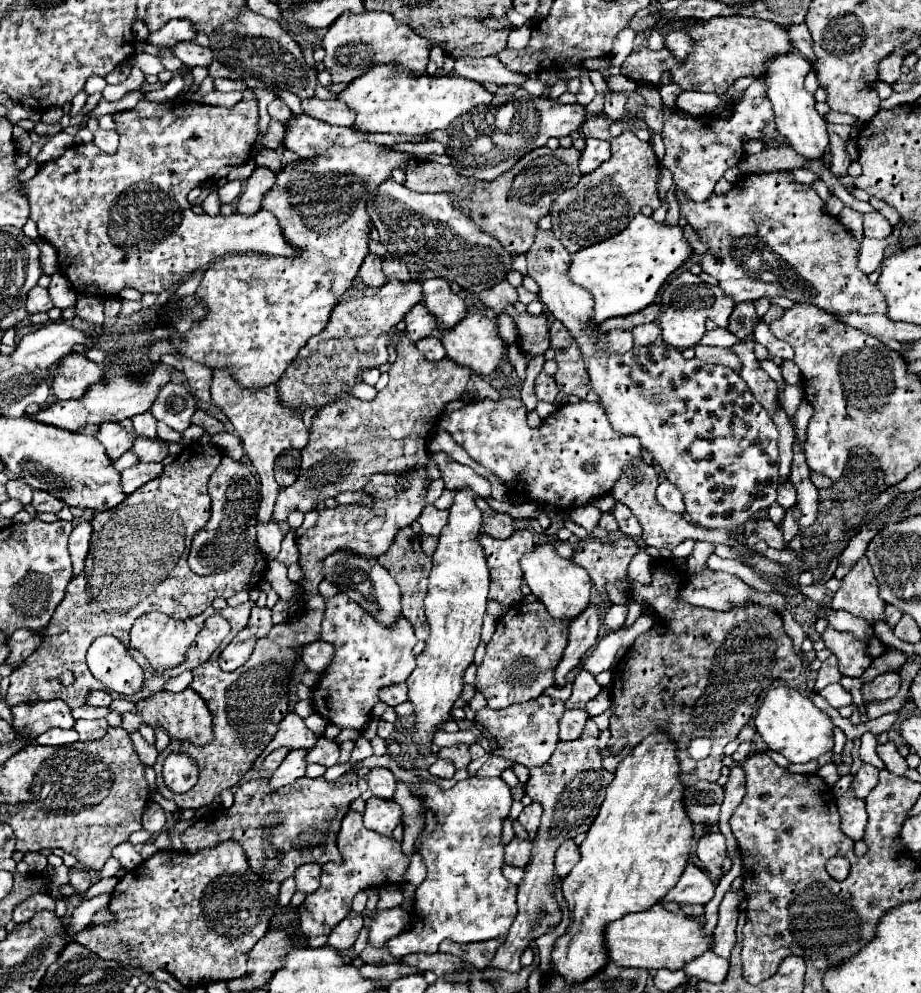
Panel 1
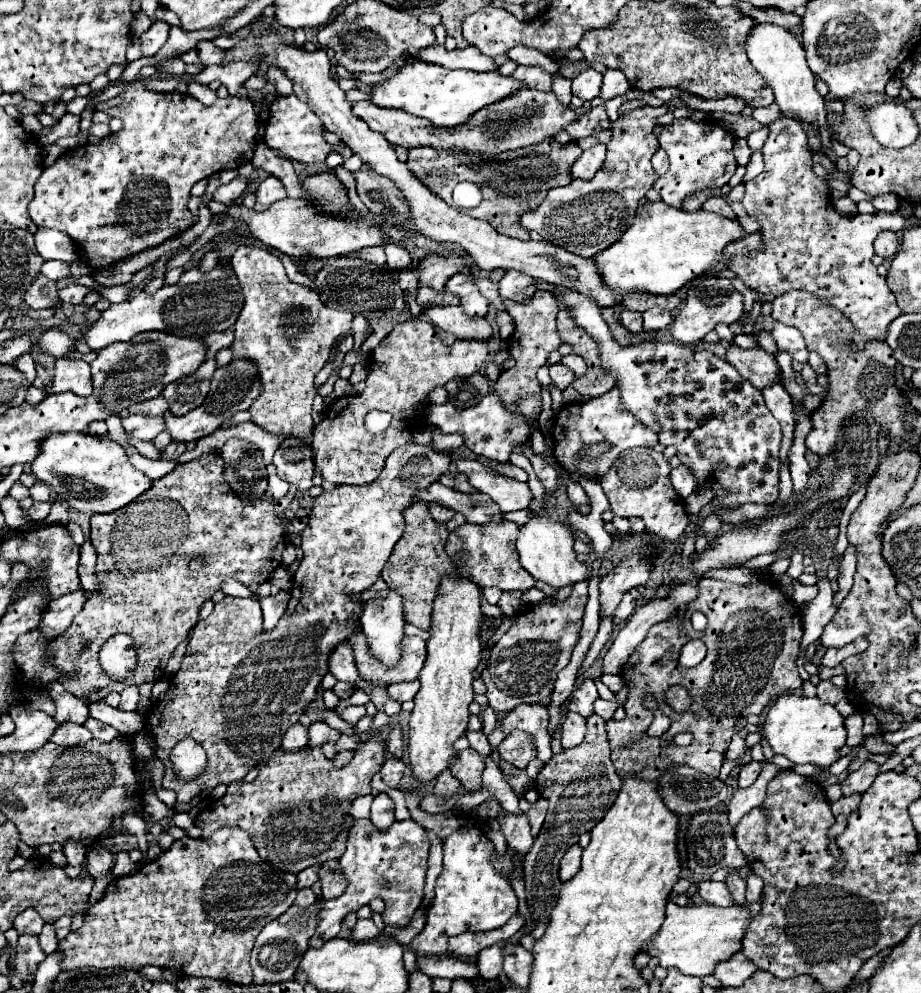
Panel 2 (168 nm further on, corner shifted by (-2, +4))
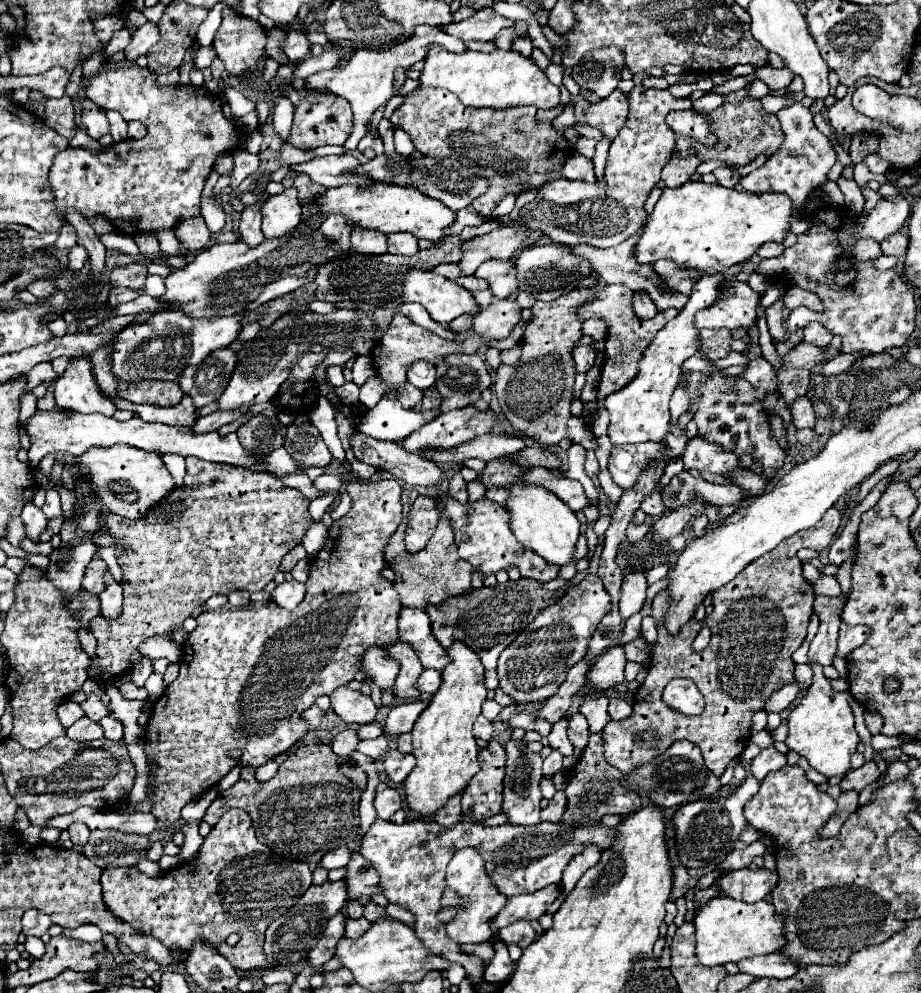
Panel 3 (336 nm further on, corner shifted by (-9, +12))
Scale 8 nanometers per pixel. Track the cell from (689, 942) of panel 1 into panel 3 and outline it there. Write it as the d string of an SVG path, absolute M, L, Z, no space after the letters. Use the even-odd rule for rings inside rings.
M719 896L695 912L693 922L697 928L697 956L703 966L721 966L751 956L775 954L785 946L785 920L767 900L749 904Z

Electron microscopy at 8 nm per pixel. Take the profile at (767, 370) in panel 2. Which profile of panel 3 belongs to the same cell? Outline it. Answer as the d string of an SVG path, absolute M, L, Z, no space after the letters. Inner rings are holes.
M801 342L783 358L783 362L785 362L783 370L777 372L777 380L779 380L777 392L781 398L787 400L785 404L789 408L793 400L807 394L811 382L811 368L829 362L829 358L825 356L825 348Z

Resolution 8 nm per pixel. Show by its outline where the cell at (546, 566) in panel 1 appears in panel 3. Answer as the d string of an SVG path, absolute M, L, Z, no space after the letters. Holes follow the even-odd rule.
M509 484L509 498L505 500L505 508L511 514L509 526L517 540L537 552L551 564L565 566L575 550L575 542L579 538L579 520L567 504L563 504L553 492L539 488L535 484Z

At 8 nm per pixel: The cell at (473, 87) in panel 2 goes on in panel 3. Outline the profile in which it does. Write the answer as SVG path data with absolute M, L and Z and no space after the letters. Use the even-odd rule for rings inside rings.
M433 44L425 68L419 78L421 88L441 86L459 96L465 106L473 108L509 108L519 104L533 104L537 108L549 110L559 106L559 88L549 82L547 74L529 58L517 50L493 50L493 52L461 52L453 54L439 44Z

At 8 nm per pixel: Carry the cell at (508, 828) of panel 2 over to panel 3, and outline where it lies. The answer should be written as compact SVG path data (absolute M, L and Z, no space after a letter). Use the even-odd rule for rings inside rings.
M509 740L505 744L507 750L507 764L505 764L505 790L503 790L503 812L509 816L511 824L521 824L521 826L533 826L539 824L539 812L541 812L541 764L543 758L527 748L525 740Z

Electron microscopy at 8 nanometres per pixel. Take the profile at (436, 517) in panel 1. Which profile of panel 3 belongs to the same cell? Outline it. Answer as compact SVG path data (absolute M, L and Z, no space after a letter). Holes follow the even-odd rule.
M457 472L457 474L453 474L453 478L449 480L449 496L453 496L455 500L459 500L461 504L465 504L467 502L467 482L463 480L463 476L461 476L461 472Z

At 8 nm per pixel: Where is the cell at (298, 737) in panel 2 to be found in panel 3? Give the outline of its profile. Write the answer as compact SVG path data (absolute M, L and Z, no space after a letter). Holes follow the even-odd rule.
M313 704L313 706L303 714L303 718L305 718L305 722L309 722L309 726L311 726L311 728L315 728L315 726L321 722L323 714L325 714L325 712L323 712L317 704Z

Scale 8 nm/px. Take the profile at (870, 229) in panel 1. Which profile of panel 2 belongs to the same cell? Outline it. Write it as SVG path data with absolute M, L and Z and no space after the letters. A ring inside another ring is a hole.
M880 232L880 236L874 240L874 250L876 254L884 256L884 258L890 258L898 252L898 234L896 232Z

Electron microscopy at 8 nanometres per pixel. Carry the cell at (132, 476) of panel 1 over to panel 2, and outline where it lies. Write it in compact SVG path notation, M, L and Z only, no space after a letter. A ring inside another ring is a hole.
M170 442L164 452L160 454L160 460L178 460L178 456L186 450L186 446L182 442Z

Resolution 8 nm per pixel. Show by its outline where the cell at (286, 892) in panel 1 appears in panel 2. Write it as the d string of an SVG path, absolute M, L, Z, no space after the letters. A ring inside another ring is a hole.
M320 864L310 866L310 868L302 870L300 874L296 874L296 878L298 878L296 888L298 888L298 890L302 890L302 888L310 888L310 886L312 886L312 884L318 880L318 868L320 868Z

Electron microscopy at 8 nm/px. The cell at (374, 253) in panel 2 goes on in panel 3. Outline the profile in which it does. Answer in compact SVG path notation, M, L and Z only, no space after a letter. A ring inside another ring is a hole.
M355 228L355 232L351 232L351 248L359 254L385 254L387 236L383 236L383 232L363 232L363 228Z

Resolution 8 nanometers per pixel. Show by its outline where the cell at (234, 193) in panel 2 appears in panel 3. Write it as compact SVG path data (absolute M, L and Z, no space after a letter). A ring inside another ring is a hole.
M235 150L233 152L233 160L235 160L235 168L233 168L233 182L231 186L237 188L247 176L251 176L257 168L259 168L259 156L247 152L247 150Z

